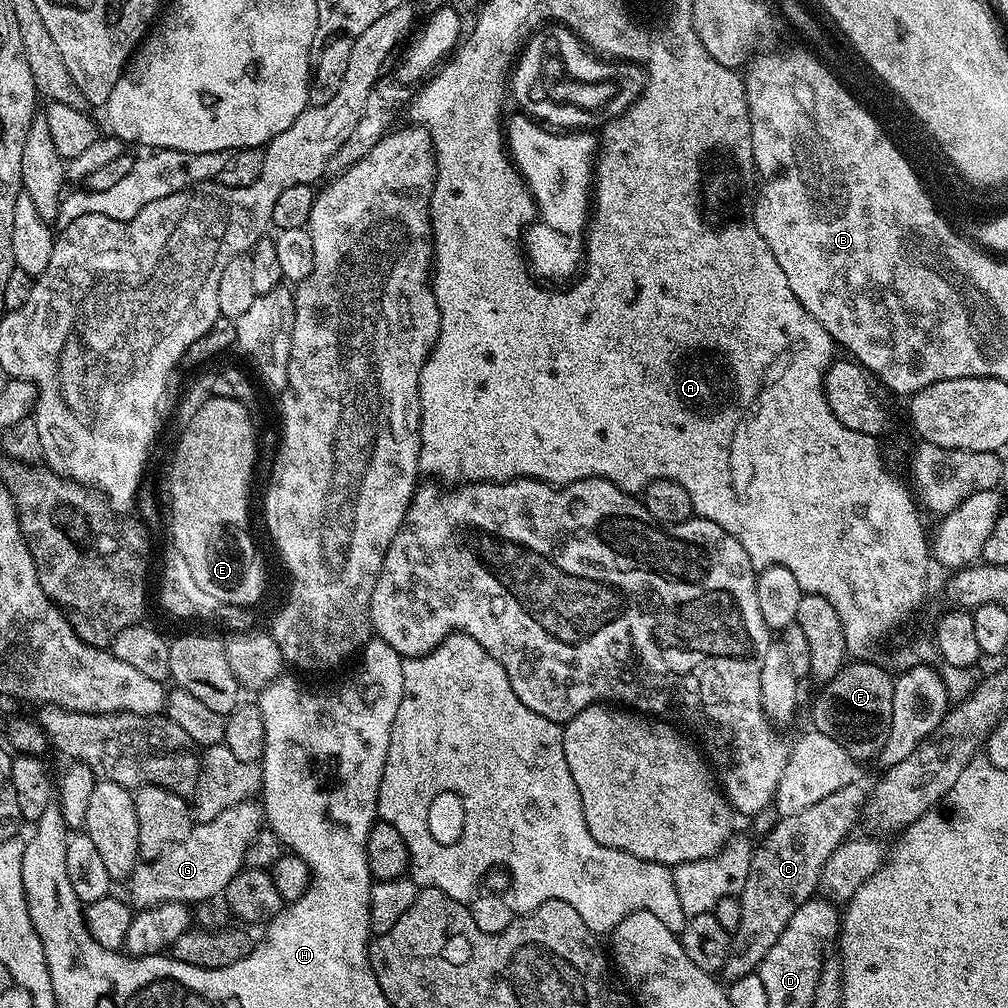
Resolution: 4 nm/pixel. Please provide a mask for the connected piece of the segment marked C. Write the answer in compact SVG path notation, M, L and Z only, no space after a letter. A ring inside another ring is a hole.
M863 778L854 779L846 786L842 786L842 790L834 790L834 794L826 794L822 802L814 802L814 806L806 806L806 810L798 810L798 814L779 817L775 821L777 824L769 830L768 837L761 844L755 845L750 862L750 874L746 874L746 886L738 897L741 904L741 922L738 923L736 932L731 933L730 954L722 969L725 981L731 982L757 971L762 958L770 954L770 946L774 946L782 930L786 930L786 922L794 918L794 910L798 910L798 906L802 906L817 895L820 888L820 871L822 866L826 866L826 858L830 858L830 854L834 854L834 850L838 850L838 846L849 839L851 832L848 831L861 819L869 791L869 781L866 782Z

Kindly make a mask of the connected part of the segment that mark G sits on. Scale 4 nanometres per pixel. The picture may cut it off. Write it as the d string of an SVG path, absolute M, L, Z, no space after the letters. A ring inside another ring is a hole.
M255 799L230 806L230 810L222 810L218 818L205 824L193 823L190 834L165 850L158 860L137 863L126 884L127 899L137 909L156 908L159 904L195 906L199 900L212 900L215 896L217 899L225 886L245 867L246 850L264 823L263 807Z

